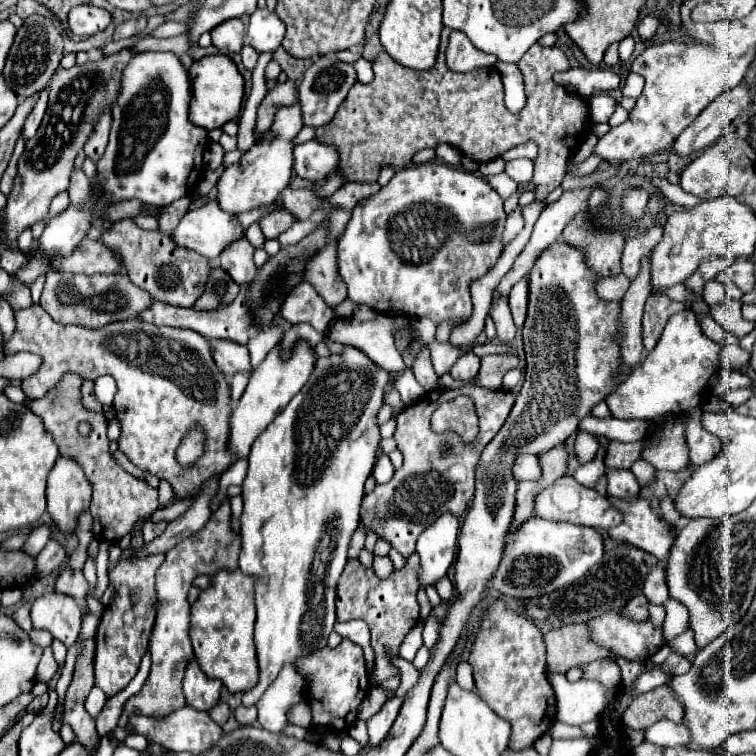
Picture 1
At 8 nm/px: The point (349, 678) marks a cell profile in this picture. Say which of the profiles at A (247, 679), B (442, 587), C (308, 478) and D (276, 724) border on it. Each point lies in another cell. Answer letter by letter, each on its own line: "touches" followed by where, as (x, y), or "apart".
A: apart
B: apart
C: touches (309, 655)
D: touches (298, 672)

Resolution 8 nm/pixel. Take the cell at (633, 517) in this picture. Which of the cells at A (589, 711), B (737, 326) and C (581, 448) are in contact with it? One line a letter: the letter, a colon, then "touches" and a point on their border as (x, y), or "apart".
A: apart
B: apart
C: apart

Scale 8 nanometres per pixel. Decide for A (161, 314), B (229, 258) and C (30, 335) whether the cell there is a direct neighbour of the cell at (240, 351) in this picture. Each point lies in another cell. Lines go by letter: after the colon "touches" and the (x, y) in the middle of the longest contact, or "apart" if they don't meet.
A: touches (229, 340)
B: apart
C: touches (215, 361)

